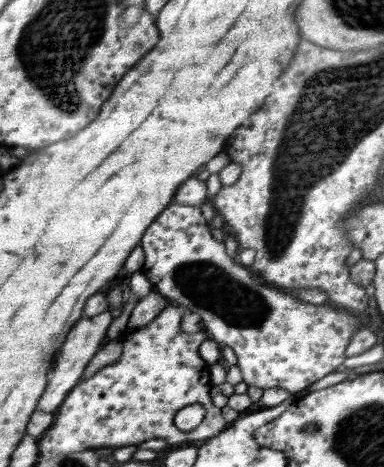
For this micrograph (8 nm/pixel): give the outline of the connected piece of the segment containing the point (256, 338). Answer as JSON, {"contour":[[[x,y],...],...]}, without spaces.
{"contour":[[[172,202],[144,232],[139,246],[144,250],[145,262],[139,271],[152,283],[152,290],[171,303],[187,306],[190,312],[200,314],[211,338],[219,341],[221,346],[230,346],[234,350],[238,358],[237,366],[242,372],[242,382],[247,385],[254,384],[263,390],[283,388],[294,394],[334,372],[334,368],[345,361],[347,346],[362,329],[362,322],[329,304],[314,306],[282,294],[278,289],[266,288],[252,278],[249,268],[240,263],[234,266],[226,256],[224,244],[212,238],[206,226],[210,222],[204,220],[200,207],[201,205],[188,206]]]}

